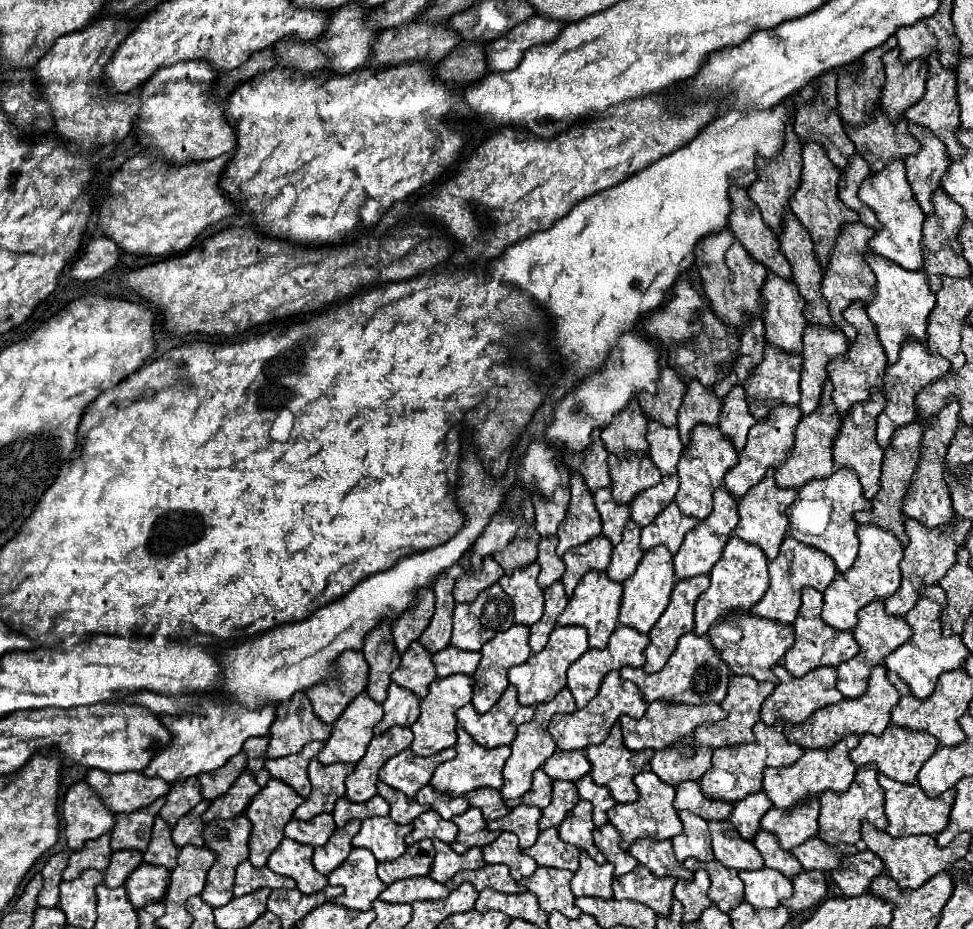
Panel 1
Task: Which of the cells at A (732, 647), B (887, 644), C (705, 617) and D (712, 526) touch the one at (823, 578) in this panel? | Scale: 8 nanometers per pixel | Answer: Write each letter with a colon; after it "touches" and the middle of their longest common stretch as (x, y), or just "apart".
A: touches (769, 619)
B: apart
C: touches (768, 588)
D: apart

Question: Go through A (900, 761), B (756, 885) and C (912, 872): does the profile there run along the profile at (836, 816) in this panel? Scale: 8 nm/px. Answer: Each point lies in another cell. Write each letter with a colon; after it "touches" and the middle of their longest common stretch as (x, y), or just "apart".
A: touches (867, 765)
B: apart
C: touches (872, 825)

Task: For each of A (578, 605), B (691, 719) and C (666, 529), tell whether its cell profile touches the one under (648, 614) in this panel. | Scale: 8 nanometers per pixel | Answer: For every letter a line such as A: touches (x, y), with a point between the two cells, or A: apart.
A: touches (620, 604)
B: apart
C: touches (661, 545)

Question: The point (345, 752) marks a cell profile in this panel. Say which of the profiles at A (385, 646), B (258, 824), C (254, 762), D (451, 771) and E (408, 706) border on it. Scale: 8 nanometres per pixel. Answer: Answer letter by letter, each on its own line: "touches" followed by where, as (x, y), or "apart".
A: touches (372, 698)
B: apart
C: apart
D: apart
E: touches (379, 721)

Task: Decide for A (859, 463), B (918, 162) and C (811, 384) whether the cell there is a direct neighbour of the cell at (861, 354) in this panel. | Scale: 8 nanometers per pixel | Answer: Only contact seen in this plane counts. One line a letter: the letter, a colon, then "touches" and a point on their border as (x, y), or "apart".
A: touches (863, 401)
B: apart
C: touches (836, 358)

